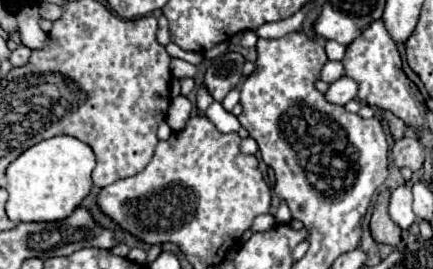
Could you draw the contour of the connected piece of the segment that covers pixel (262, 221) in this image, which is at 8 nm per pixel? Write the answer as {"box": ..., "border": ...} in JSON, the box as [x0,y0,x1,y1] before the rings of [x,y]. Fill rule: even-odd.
{"box":[251,214,276,232],"border":[[[263,214],[257,216],[251,226],[251,231],[254,232],[263,232],[268,231],[276,225],[276,221],[271,214]]]}

